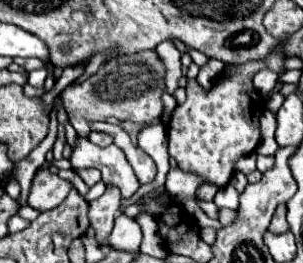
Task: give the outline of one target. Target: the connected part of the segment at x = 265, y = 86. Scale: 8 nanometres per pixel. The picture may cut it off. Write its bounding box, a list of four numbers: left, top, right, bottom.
[253,69,279,95]

